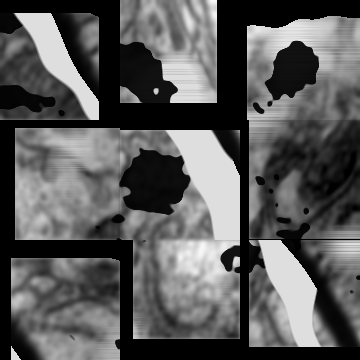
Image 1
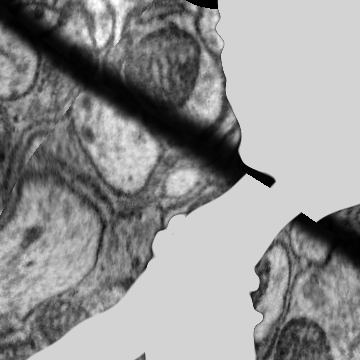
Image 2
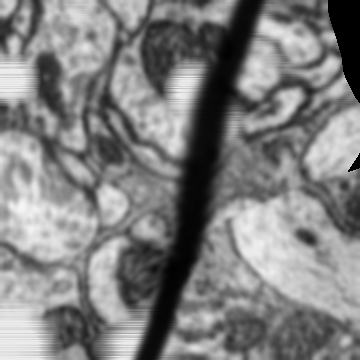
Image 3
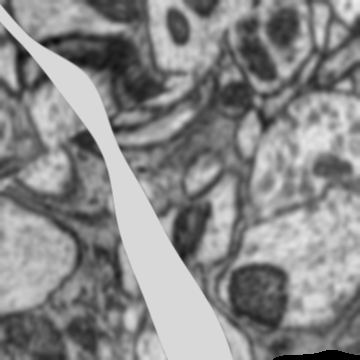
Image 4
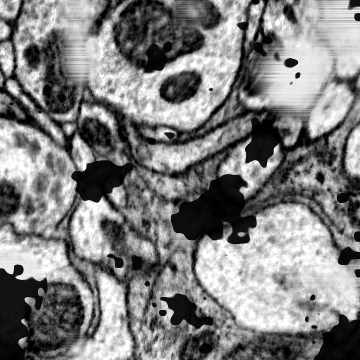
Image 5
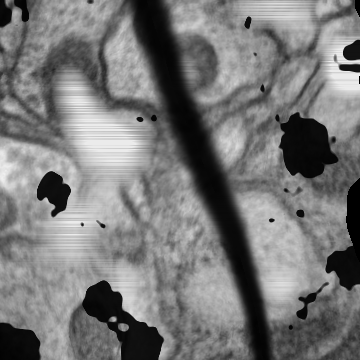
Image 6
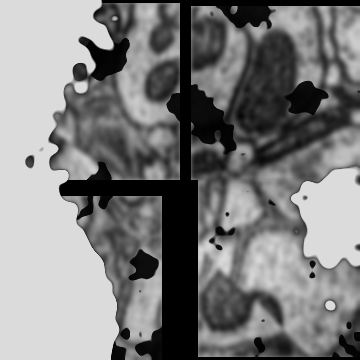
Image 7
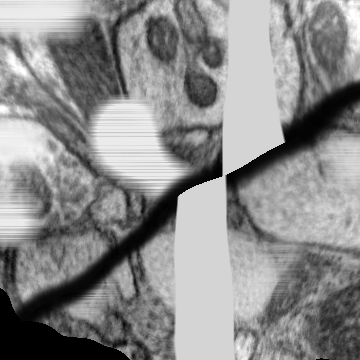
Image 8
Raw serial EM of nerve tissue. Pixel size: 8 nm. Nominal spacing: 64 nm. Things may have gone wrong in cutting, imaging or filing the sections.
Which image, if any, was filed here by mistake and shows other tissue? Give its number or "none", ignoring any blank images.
none

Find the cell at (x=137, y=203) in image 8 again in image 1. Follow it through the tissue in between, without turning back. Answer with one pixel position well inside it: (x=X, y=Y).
(x=282, y=133)

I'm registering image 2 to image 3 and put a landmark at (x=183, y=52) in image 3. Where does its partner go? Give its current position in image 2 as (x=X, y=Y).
(x=154, y=61)

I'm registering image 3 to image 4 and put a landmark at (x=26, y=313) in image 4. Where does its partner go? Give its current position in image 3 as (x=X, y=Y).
(x=314, y=307)

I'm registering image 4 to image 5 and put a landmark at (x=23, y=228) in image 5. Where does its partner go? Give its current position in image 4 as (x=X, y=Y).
(x=306, y=192)

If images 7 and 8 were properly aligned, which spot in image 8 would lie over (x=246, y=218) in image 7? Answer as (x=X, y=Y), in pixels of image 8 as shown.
(x=108, y=225)

